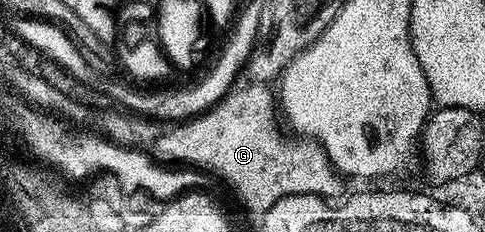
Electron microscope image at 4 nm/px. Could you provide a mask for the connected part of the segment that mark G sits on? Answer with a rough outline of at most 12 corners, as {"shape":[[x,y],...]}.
{"shape":[[231,89],[153,157],[219,174],[248,209],[337,199],[313,140],[278,131],[275,91]]}

